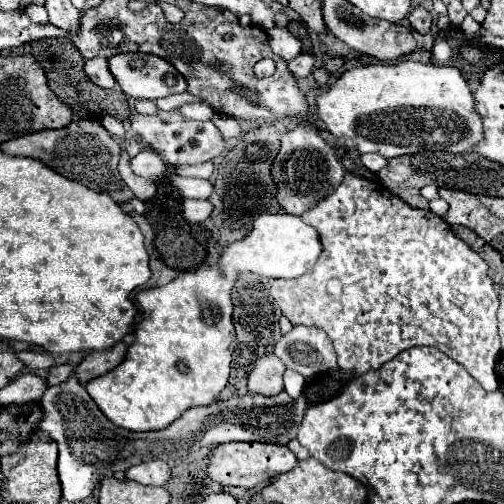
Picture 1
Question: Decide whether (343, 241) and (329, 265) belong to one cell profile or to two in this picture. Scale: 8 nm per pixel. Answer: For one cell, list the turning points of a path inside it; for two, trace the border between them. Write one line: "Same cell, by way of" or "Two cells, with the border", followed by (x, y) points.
Same cell, by way of (339, 254)

